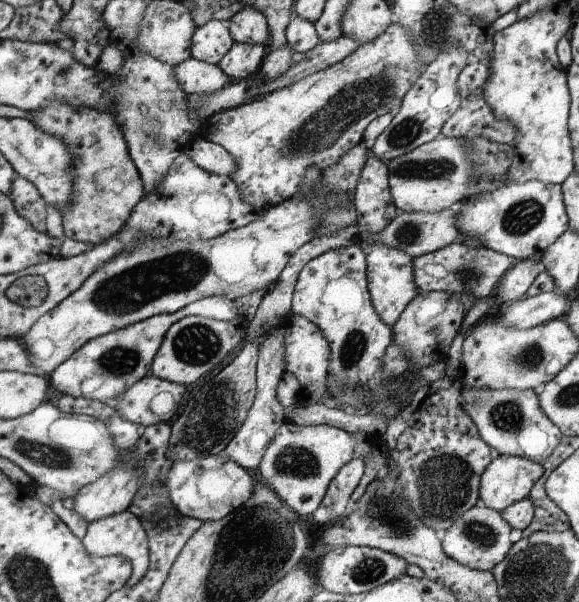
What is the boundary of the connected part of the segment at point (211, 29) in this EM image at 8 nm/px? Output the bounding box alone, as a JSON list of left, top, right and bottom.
[193,19,235,65]

